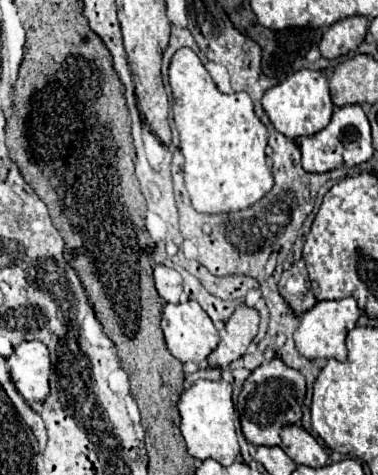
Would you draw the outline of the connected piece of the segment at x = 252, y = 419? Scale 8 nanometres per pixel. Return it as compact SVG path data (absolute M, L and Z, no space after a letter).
M271 359L257 367L239 395L237 411L241 419L241 431L245 439L253 445L281 445L281 429L287 425L295 425L301 421L301 409L305 401L305 377L297 371L287 367L281 359Z

